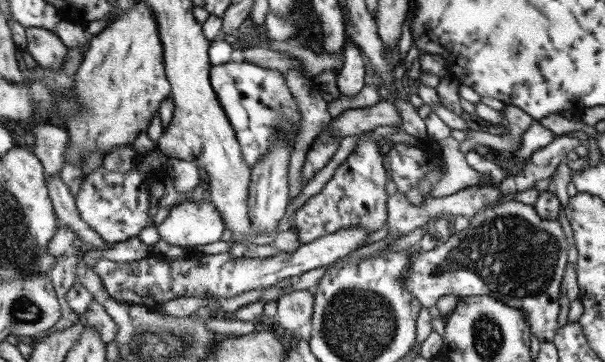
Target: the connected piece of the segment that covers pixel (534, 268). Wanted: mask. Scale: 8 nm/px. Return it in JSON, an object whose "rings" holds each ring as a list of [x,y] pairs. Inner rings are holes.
{"rings":[[[519,200],[502,202],[501,205],[489,206],[485,213],[477,214],[471,219],[464,230],[453,233],[449,240],[432,250],[419,250],[410,259],[410,268],[404,285],[420,302],[423,308],[435,307],[439,297],[455,295],[463,298],[467,296],[491,296],[505,305],[519,309],[528,317],[532,335],[539,342],[554,343],[559,328],[559,291],[563,285],[564,273],[567,269],[567,249],[569,241],[561,223],[555,219],[542,216],[535,206],[521,203]]]}

